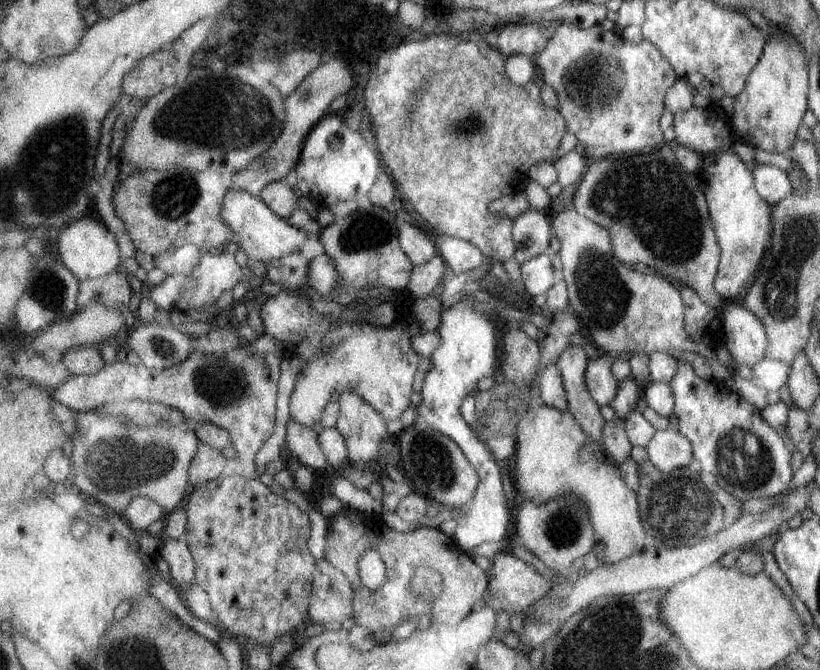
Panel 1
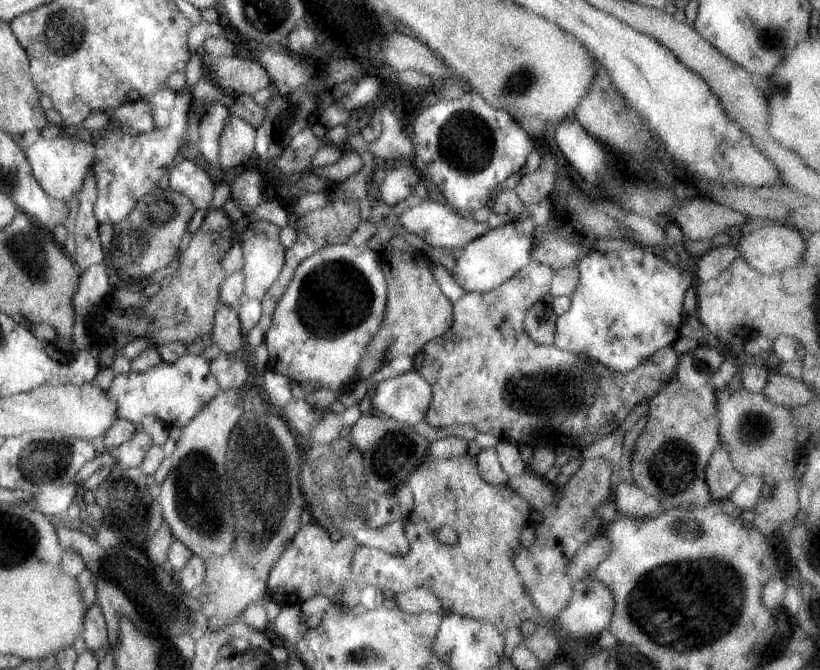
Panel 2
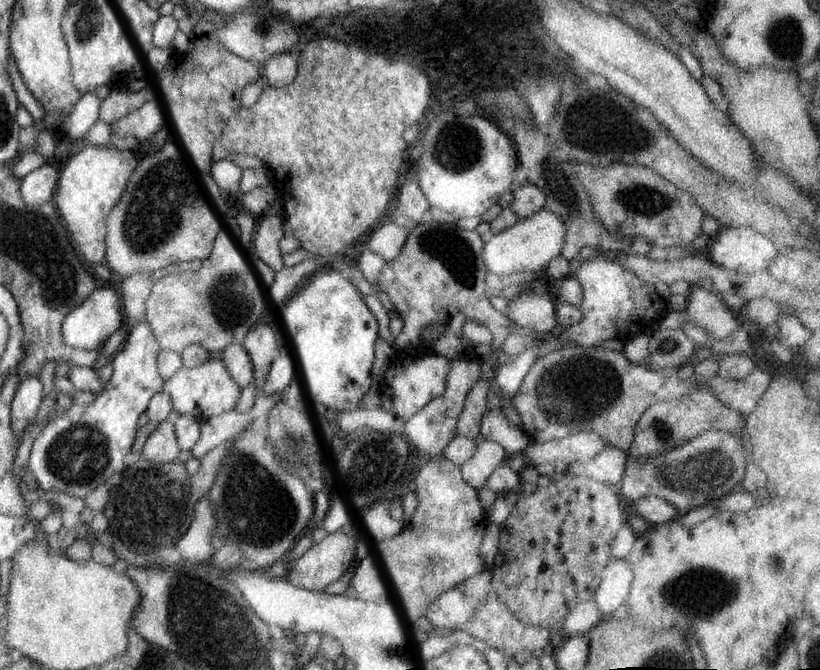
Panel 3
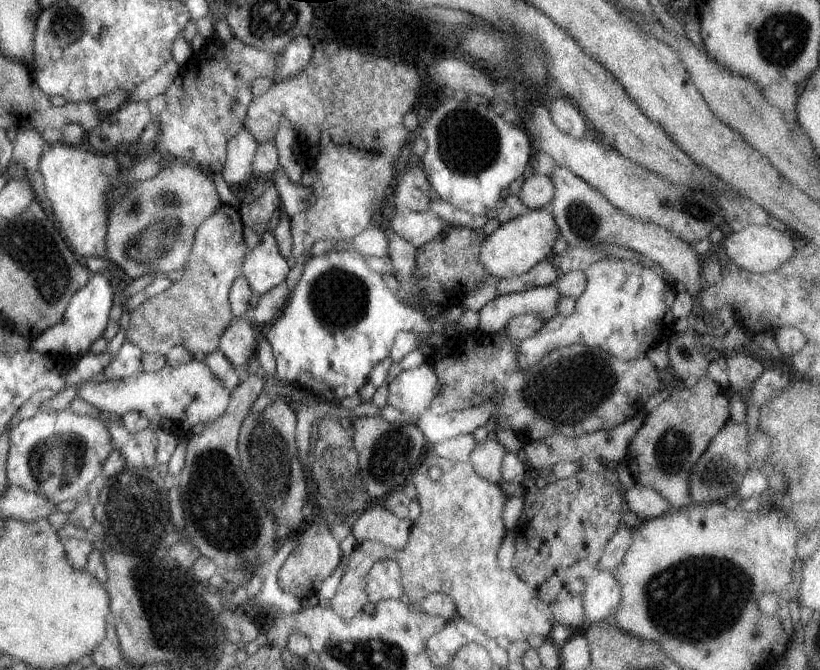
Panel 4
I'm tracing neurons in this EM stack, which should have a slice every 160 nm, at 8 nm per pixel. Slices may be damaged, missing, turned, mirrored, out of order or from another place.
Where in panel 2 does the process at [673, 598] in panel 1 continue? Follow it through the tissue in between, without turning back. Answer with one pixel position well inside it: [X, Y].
[6, 595]

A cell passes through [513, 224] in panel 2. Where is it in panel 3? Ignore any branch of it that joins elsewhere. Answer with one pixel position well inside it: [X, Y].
[526, 247]

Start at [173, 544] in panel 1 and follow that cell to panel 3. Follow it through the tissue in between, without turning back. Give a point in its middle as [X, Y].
[615, 580]

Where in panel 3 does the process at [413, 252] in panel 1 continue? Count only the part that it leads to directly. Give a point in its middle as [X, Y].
[387, 240]

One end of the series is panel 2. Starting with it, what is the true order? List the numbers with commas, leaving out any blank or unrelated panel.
2, 4, 3, 1

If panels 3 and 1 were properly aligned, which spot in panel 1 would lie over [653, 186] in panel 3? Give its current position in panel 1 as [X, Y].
[161, 184]

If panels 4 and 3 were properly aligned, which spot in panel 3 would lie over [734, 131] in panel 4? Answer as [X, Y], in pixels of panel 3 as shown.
[731, 132]

